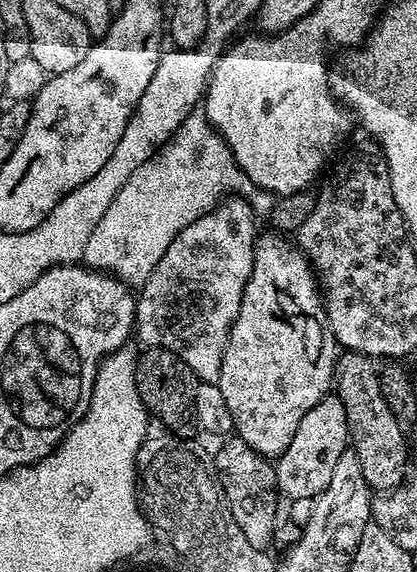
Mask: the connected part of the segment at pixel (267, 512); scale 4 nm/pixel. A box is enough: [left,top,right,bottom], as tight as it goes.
[212,436,278,550]

